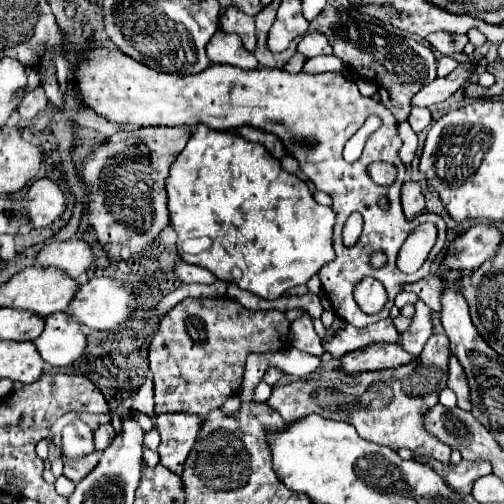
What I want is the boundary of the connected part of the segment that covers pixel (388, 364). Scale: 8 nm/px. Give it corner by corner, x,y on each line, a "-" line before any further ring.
376,343
358,351
344,355
340,365
342,373
362,373
362,371
382,371
394,369
408,361
414,361
410,353
404,351
400,343

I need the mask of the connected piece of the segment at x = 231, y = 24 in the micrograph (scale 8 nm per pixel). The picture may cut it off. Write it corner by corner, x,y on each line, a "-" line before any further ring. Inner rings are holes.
230,7
230,9
226,9
224,17
220,19
220,25
222,25
222,31
236,33
236,35
242,39
244,49
248,49
250,53
254,51
254,47
256,47
254,17
246,15
244,11
240,11
240,9
236,9
236,7

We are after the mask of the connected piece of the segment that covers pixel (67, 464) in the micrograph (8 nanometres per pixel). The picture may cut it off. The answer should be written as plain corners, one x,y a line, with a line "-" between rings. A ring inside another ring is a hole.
94,451
94,453
90,453
90,457
82,457
80,461
64,461
64,471
62,471
62,475
64,477
68,477
70,481
74,481
74,483
78,483
82,477
86,477
92,469
94,469
94,465
100,461
100,451

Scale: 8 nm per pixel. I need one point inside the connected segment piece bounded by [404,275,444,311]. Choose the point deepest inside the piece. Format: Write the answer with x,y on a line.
428,289

